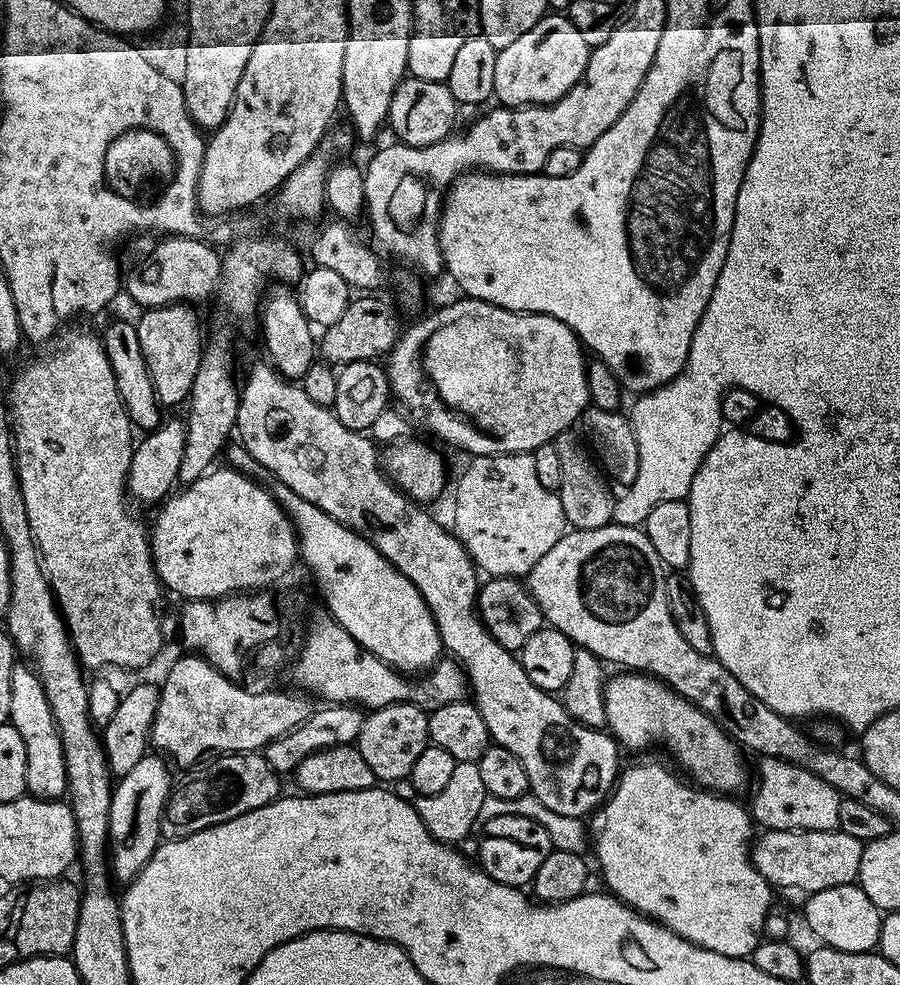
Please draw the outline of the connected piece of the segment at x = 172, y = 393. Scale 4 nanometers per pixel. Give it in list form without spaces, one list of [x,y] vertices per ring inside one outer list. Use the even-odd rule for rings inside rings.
[[[184,302],[175,304],[161,304],[159,308],[150,308],[143,313],[141,320],[135,321],[138,342],[140,343],[140,356],[144,359],[144,364],[148,368],[148,373],[152,379],[152,385],[156,391],[157,401],[164,404],[180,404],[192,395],[194,386],[194,374],[198,374],[200,357],[202,355],[202,340],[200,344],[200,324],[196,321],[195,307]]]

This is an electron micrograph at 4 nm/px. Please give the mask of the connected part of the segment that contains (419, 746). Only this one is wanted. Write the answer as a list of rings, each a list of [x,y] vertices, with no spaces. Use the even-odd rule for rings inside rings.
[[[391,704],[385,708],[369,711],[364,717],[364,725],[358,734],[355,747],[366,758],[366,766],[374,770],[377,781],[404,780],[411,777],[418,754],[427,748],[428,712],[416,704]]]

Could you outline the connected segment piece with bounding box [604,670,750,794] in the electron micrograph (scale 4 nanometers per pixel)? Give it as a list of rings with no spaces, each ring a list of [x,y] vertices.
[[[624,670],[607,681],[604,686],[604,701],[606,702],[606,718],[608,719],[607,731],[621,749],[629,748],[632,752],[640,752],[651,744],[661,744],[668,748],[668,752],[681,764],[683,775],[689,781],[695,782],[699,787],[706,788],[710,792],[721,794],[736,794],[739,788],[750,784],[750,768],[744,765],[745,753],[735,740],[731,740],[708,715],[698,706],[694,706],[686,698],[682,698],[667,684],[642,672]]]

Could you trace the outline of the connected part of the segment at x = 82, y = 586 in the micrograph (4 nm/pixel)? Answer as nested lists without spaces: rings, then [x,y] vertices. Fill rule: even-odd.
[[[76,332],[61,348],[53,350],[49,356],[40,356],[33,364],[28,364],[16,377],[12,380],[12,389],[6,393],[6,399],[10,405],[10,423],[14,429],[14,455],[16,458],[16,473],[20,479],[20,489],[22,490],[22,498],[26,506],[26,518],[30,518],[30,530],[32,537],[36,543],[36,550],[40,553],[40,567],[44,569],[44,577],[48,579],[49,586],[52,587],[52,595],[56,598],[56,607],[60,609],[60,615],[63,616],[65,624],[68,625],[68,636],[72,640],[72,649],[76,652],[76,659],[80,661],[85,669],[88,668],[144,668],[156,655],[160,652],[160,647],[164,644],[164,628],[160,625],[160,592],[162,593],[162,585],[160,579],[156,576],[156,567],[152,561],[152,545],[150,543],[150,532],[147,527],[144,528],[138,521],[132,517],[132,512],[128,509],[130,503],[129,497],[126,495],[128,487],[128,471],[130,470],[130,462],[132,461],[132,449],[134,447],[134,439],[132,440],[132,432],[134,433],[134,425],[128,418],[128,412],[124,408],[122,398],[118,394],[118,386],[114,382],[114,370],[110,370],[110,362],[108,355],[104,349],[103,339],[99,335],[96,336],[92,332]]]

